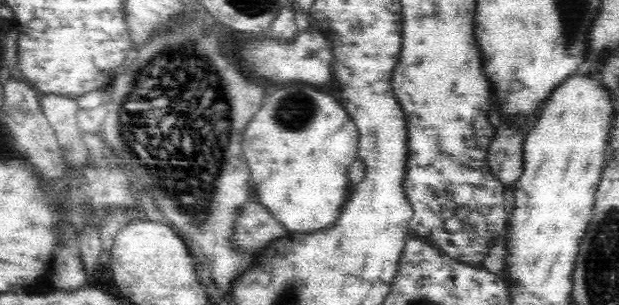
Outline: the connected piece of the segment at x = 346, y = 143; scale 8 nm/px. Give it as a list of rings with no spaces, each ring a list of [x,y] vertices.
[[[290,85],[270,92],[263,106],[244,132],[244,154],[252,170],[252,184],[264,207],[289,233],[321,233],[338,221],[352,188],[346,172],[356,161],[359,134],[342,104],[328,92],[314,90],[314,85]]]

